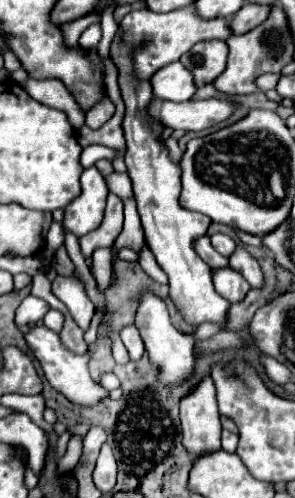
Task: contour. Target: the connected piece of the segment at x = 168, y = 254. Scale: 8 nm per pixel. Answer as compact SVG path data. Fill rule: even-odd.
M120 34L114 36L110 56L118 66L118 84L126 104L124 116L124 136L126 136L126 166L134 184L134 198L138 204L138 214L142 218L146 246L156 256L156 262L170 278L170 298L176 310L182 314L186 324L200 326L204 322L216 324L220 330L226 330L230 302L220 298L212 284L212 268L196 254L194 240L204 236L210 222L208 216L190 212L180 206L180 168L168 160L168 148L160 140L162 126L156 126L150 116L146 116L146 104L154 98L150 82L140 82L132 78L132 62L130 62L130 46L126 46Z

